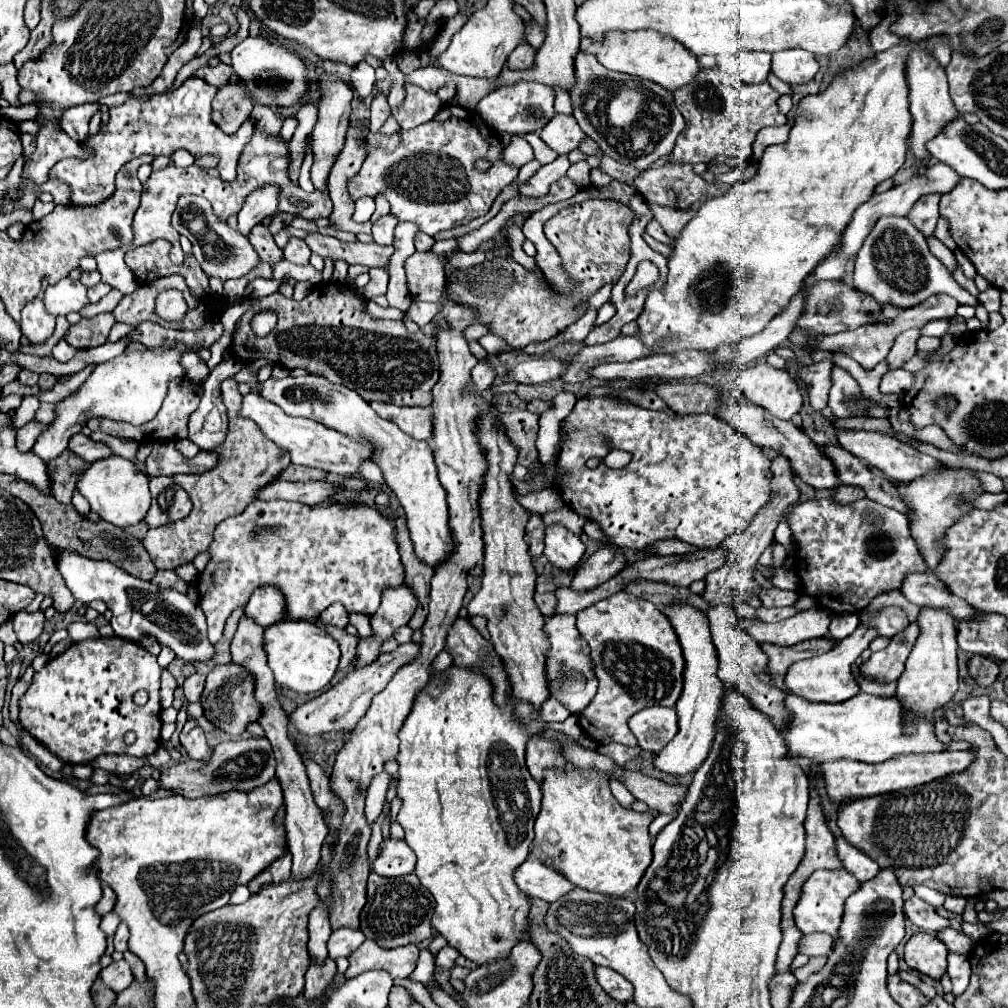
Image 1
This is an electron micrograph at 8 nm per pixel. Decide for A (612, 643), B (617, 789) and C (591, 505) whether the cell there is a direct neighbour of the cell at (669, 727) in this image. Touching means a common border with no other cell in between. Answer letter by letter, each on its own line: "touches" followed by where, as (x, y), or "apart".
A: touches (638, 711)
B: apart
C: apart

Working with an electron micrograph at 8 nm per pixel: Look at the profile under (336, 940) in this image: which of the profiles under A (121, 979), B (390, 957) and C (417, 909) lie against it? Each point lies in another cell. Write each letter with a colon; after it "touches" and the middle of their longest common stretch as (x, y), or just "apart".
A: apart
B: touches (356, 949)
C: touches (363, 933)

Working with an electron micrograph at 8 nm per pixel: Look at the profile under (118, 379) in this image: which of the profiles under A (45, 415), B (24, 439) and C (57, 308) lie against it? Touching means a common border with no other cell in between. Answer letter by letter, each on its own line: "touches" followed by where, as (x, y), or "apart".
A: touches (55, 411)
B: touches (39, 436)
C: apart

